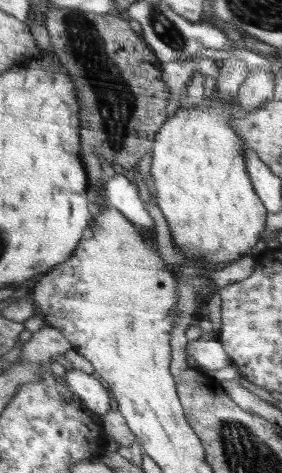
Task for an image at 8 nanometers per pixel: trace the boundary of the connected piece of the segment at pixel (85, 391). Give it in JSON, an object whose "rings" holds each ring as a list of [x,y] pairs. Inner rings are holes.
{"rings":[[[68,368],[65,375],[66,383],[71,387],[85,407],[93,413],[102,416],[110,409],[111,396],[105,386],[91,374],[82,370]]]}

